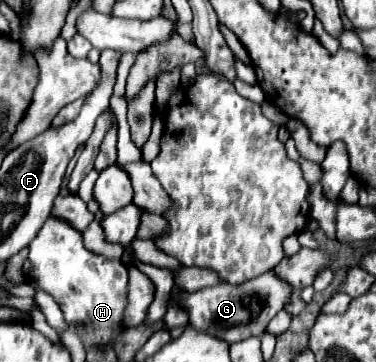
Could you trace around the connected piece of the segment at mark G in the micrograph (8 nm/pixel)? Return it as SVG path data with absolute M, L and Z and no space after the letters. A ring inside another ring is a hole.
M267 271L251 279L251 283L243 283L243 287L227 287L227 283L221 283L191 295L173 295L171 303L177 303L189 313L189 323L195 329L211 333L229 343L237 343L249 337L259 337L263 327L267 327L267 323L291 303L291 295L293 287L279 279L275 271Z

